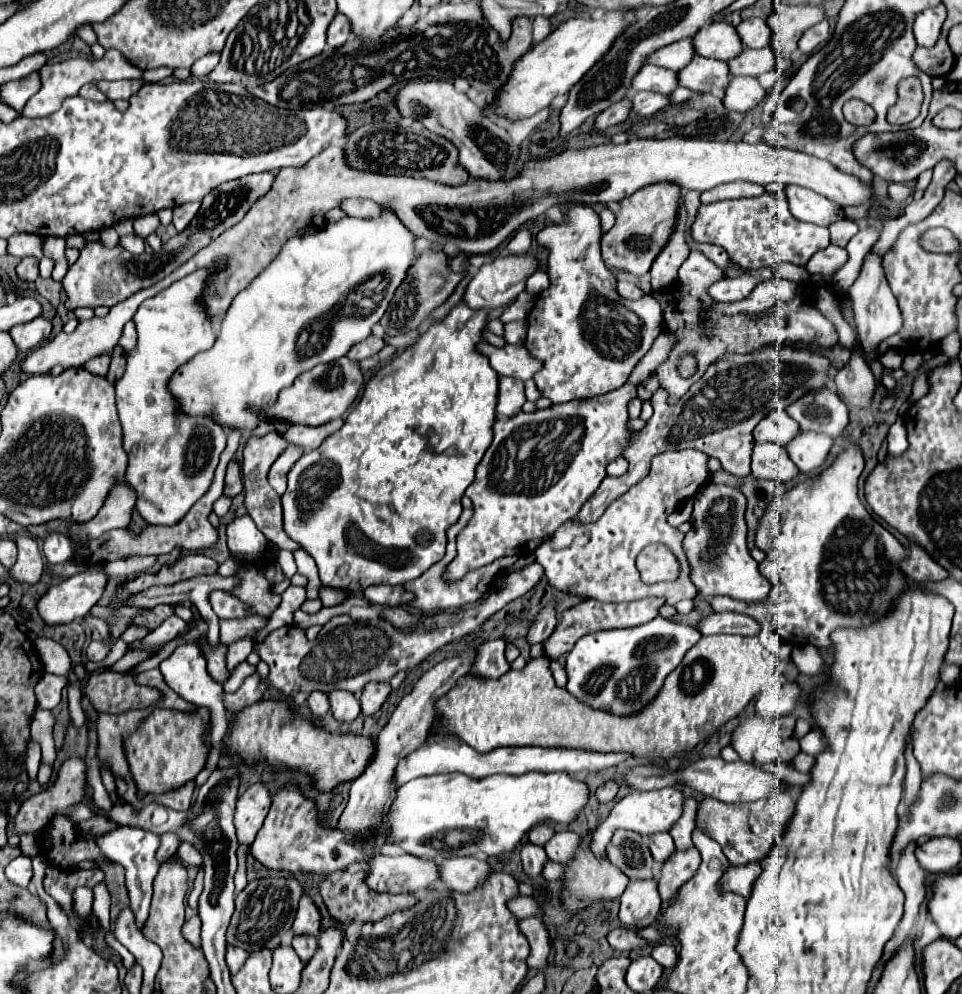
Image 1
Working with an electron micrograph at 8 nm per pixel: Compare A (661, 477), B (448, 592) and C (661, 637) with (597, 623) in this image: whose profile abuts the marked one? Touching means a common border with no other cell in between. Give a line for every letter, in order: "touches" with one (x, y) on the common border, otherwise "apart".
A: touches (627, 601)
B: apart
C: touches (611, 629)

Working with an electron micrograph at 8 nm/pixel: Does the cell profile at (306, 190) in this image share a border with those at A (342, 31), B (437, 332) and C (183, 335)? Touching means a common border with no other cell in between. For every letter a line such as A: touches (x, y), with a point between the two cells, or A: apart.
A: apart
B: apart
C: touches (187, 275)

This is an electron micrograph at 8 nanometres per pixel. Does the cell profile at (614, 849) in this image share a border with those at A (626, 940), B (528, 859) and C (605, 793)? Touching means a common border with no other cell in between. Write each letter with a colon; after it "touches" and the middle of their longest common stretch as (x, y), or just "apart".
A: apart
B: apart
C: apart

